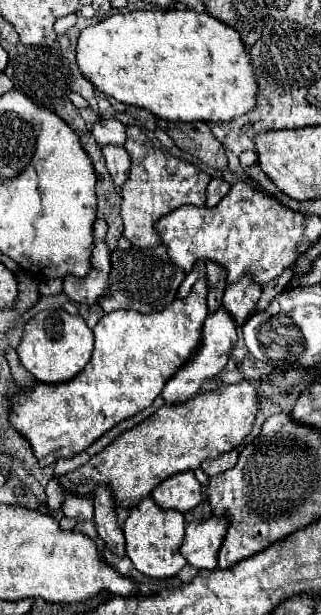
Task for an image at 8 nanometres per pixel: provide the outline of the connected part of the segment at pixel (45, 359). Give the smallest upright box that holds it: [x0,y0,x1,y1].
[17,309,93,385]

